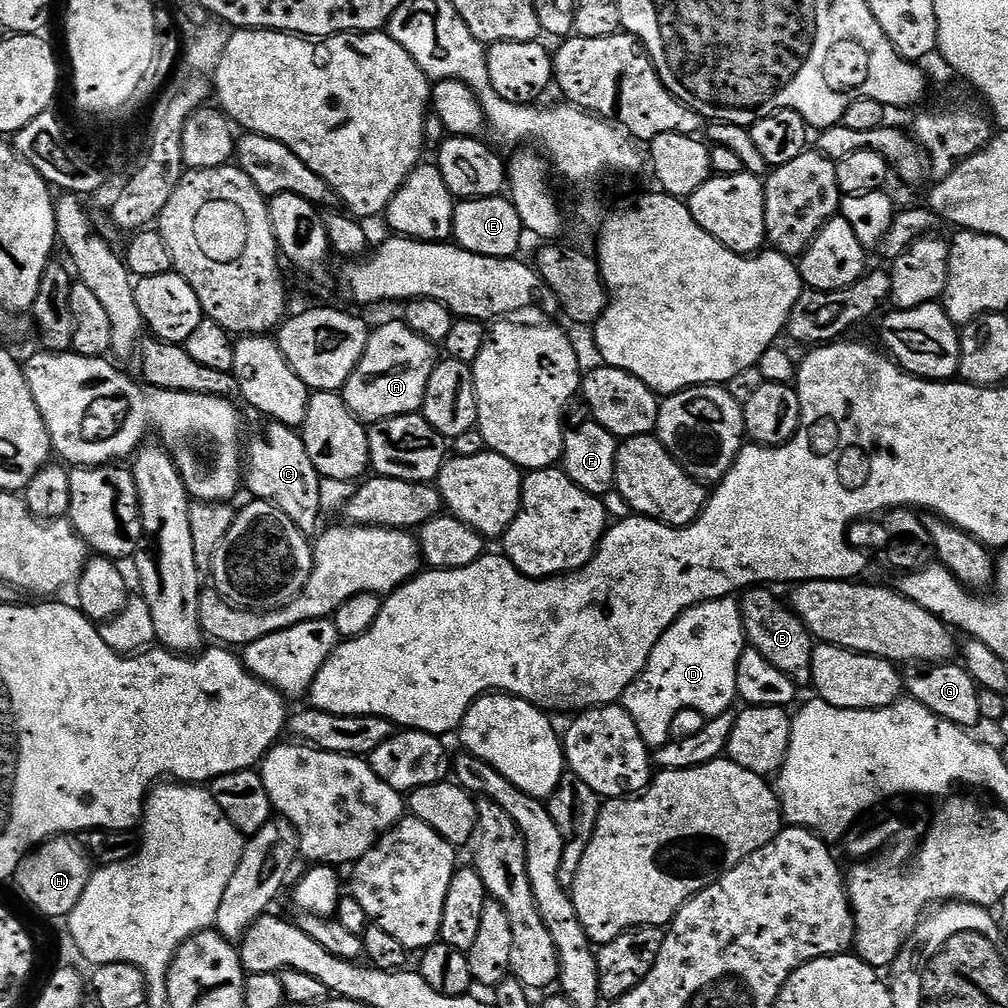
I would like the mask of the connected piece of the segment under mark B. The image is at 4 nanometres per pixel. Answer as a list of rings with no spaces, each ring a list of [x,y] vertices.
[[[753,586],[743,593],[741,612],[745,641],[772,666],[795,681],[797,687],[809,687],[812,681],[814,638],[791,607],[785,601],[783,604],[772,592],[775,591],[768,586]]]

